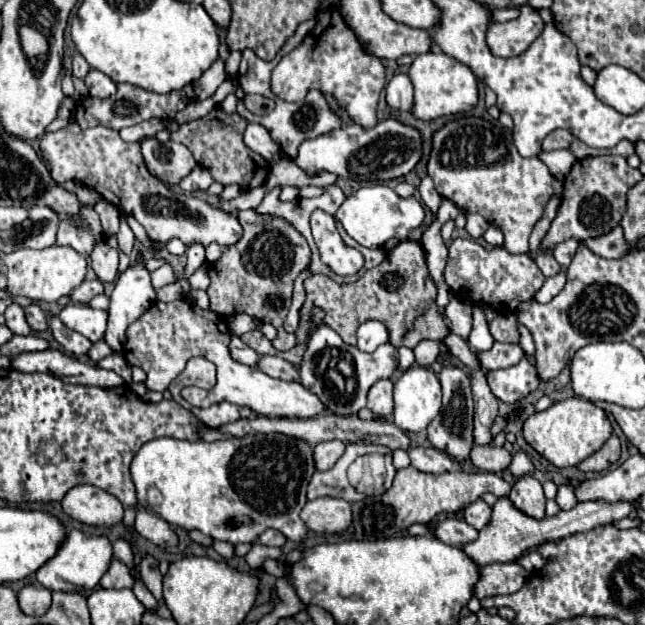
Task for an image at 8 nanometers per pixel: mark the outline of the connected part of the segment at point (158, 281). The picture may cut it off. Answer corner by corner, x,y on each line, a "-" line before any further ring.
163,265
163,267
159,267
157,271
153,271
153,273
151,273
151,279
153,279
153,287
155,287
155,289
159,289
159,287
163,287
163,285
169,285
169,283
175,283
175,281
177,281
177,277
173,275
171,265

